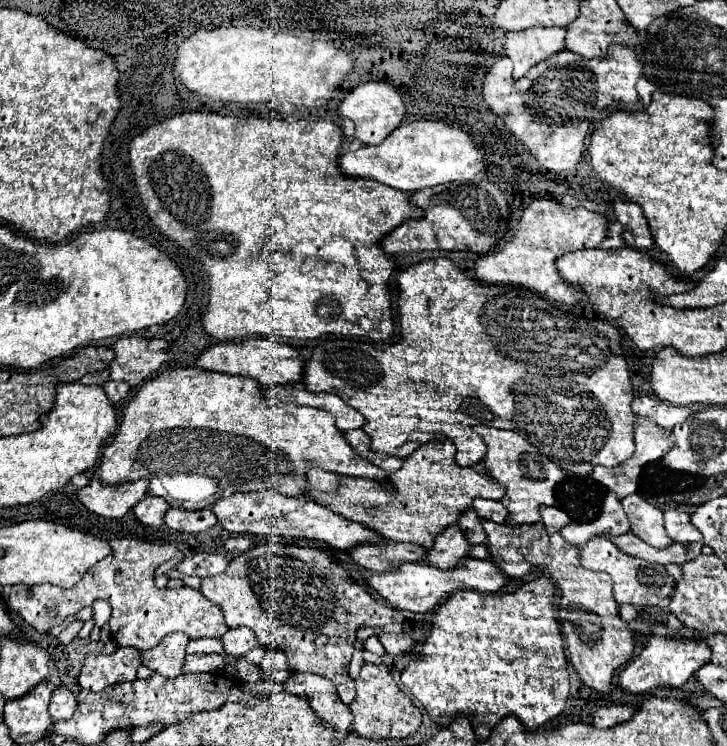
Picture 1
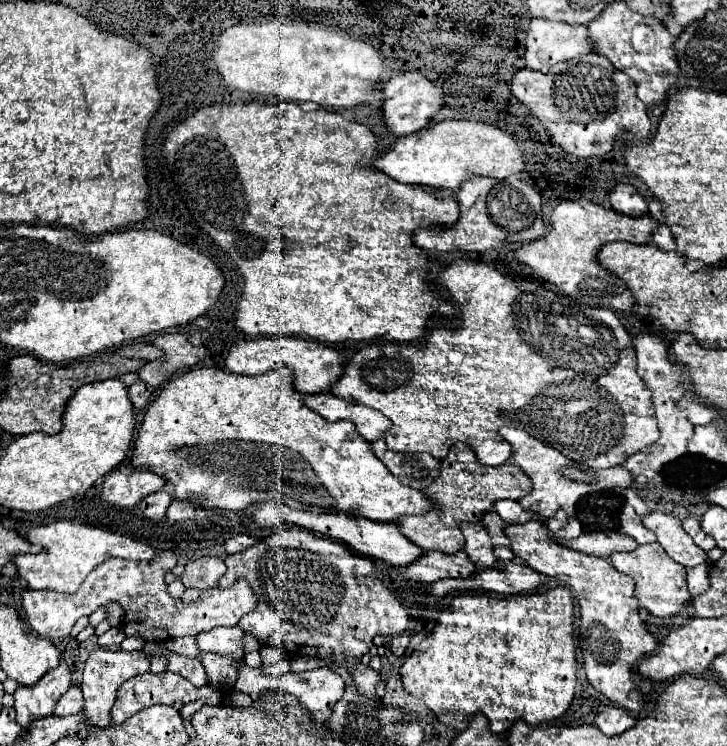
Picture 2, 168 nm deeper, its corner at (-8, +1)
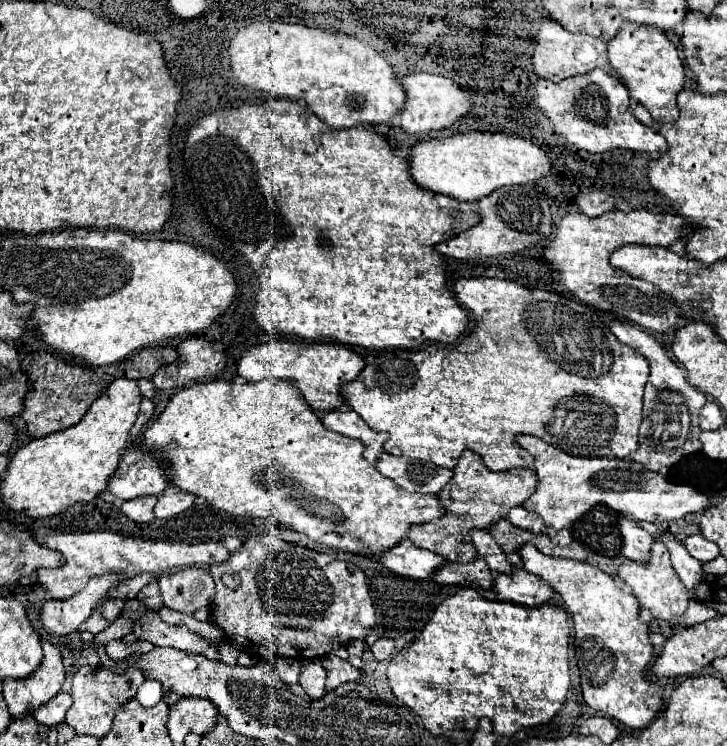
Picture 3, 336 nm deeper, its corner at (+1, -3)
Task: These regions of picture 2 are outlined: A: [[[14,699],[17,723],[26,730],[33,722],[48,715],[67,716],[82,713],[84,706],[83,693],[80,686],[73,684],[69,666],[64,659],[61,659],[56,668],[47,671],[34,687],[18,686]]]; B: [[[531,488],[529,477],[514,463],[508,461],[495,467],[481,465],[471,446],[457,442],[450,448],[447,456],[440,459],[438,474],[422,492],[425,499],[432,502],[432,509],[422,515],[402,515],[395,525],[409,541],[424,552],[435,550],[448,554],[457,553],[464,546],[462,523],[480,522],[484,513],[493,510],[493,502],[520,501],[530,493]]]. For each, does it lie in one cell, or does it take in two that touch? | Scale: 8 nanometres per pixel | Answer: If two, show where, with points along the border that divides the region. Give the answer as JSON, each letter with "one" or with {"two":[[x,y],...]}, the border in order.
{"A":{"two":[[73,685],[56,701],[53,709],[54,713]]},"B":"one"}

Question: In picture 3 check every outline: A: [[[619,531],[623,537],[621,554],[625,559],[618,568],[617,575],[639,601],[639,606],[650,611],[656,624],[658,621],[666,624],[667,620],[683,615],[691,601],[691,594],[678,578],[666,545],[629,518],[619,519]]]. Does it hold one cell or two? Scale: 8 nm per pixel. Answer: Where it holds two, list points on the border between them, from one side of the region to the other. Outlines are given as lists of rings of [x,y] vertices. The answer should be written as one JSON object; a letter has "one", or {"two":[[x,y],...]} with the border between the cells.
{"A":{"two":[[655,539],[651,543],[650,558],[647,562],[641,563],[625,559]]}}

